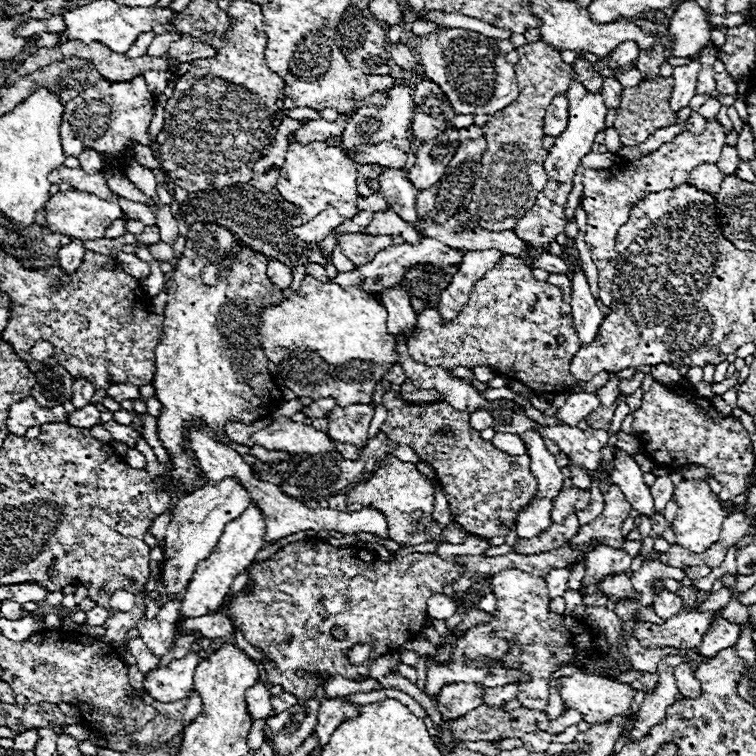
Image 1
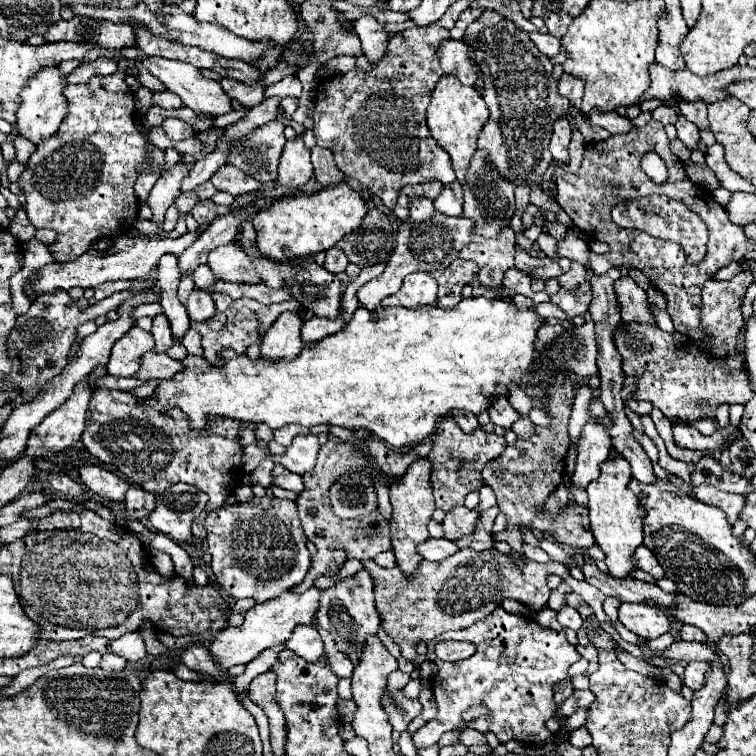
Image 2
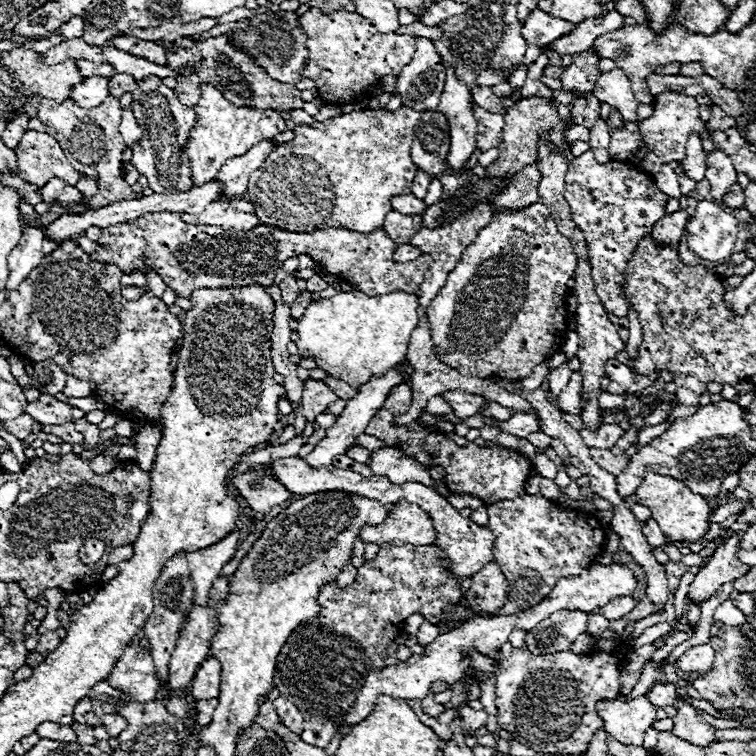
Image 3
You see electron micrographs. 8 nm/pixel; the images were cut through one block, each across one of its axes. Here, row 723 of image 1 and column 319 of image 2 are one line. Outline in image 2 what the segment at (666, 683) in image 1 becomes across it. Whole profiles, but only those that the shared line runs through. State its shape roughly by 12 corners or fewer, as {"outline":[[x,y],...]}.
{"outline":[[314,626],[296,628],[286,648],[318,662],[324,644]]}

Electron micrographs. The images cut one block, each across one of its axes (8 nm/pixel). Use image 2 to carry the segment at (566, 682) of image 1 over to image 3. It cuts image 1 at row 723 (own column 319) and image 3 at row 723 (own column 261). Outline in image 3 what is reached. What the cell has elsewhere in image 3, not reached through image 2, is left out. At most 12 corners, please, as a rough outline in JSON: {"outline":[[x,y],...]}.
{"outline":[[646,696],[604,700],[596,710],[604,730],[628,746],[642,746],[656,720]]}

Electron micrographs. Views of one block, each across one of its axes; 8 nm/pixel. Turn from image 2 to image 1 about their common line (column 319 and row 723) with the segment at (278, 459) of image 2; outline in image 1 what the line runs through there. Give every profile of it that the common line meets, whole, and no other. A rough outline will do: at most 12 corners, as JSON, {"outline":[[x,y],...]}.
{"outline":[[448,684],[438,696],[444,724],[482,704],[480,684]]}

